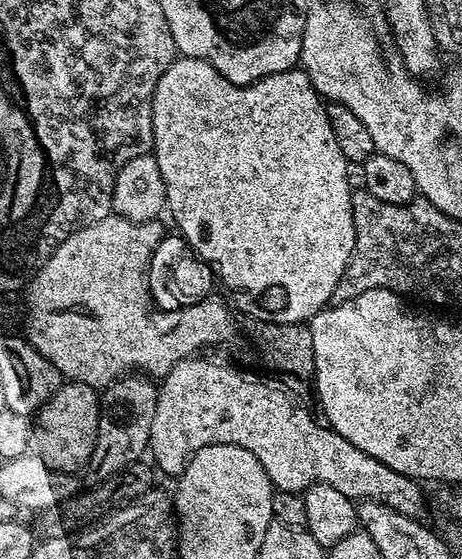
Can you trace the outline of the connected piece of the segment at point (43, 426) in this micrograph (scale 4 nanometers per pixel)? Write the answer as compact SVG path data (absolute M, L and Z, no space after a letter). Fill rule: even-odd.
M63 383L54 397L36 414L33 421L33 451L48 467L57 472L74 474L85 469L90 463L90 455L96 442L99 415L100 396L95 389L86 384Z

